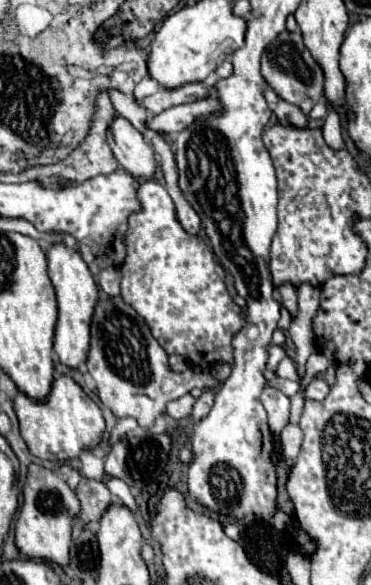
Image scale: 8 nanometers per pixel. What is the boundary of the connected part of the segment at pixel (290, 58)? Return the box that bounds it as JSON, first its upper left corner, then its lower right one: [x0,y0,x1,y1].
[261,30,323,114]

